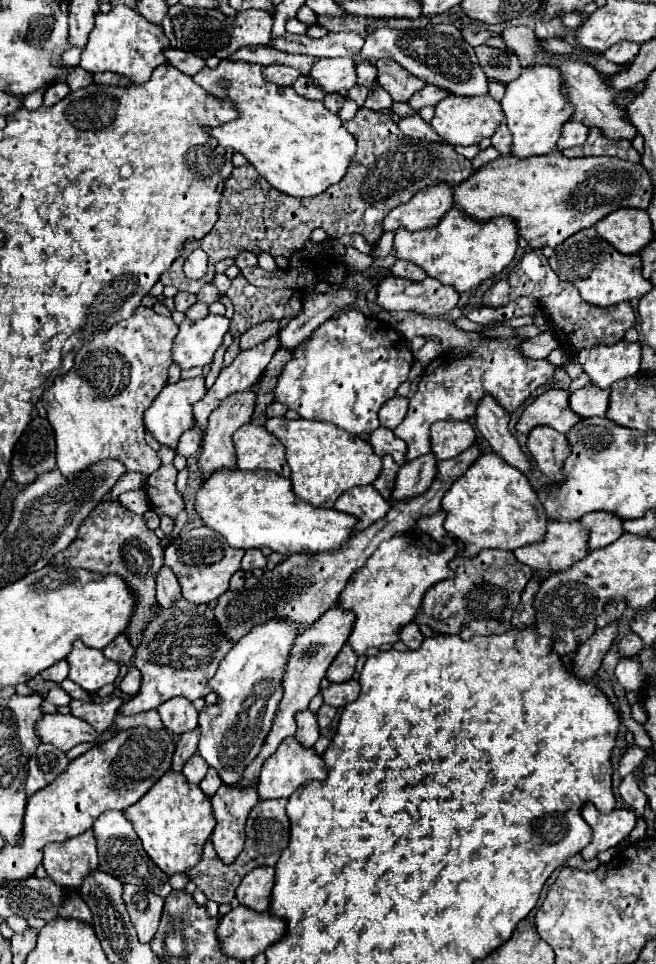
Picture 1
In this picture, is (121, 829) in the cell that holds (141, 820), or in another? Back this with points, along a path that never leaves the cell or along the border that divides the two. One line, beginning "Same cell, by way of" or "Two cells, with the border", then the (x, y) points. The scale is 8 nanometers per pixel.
Two cells, with the border (124, 811), (125, 817), (132, 823), (134, 832), (138, 835), (146, 854), (169, 877)

